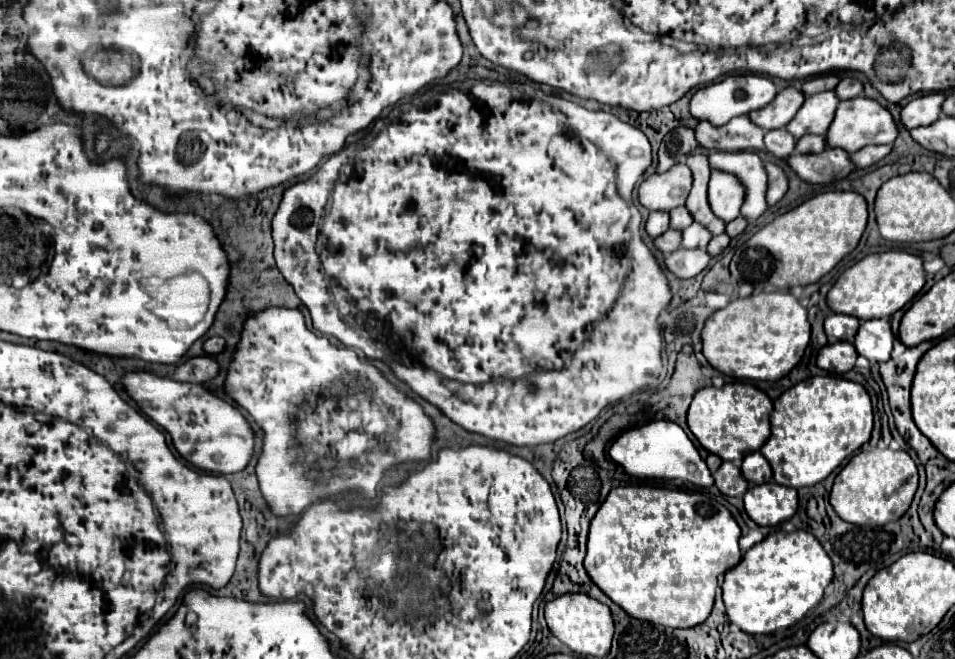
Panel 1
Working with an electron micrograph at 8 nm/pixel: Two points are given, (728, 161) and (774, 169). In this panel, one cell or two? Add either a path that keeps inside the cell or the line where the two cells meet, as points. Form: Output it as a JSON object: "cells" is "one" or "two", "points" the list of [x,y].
{"cells":"two","points":[[765,160],[766,172],[769,173],[769,190],[767,191],[766,196],[766,198],[769,200],[769,207]]}

